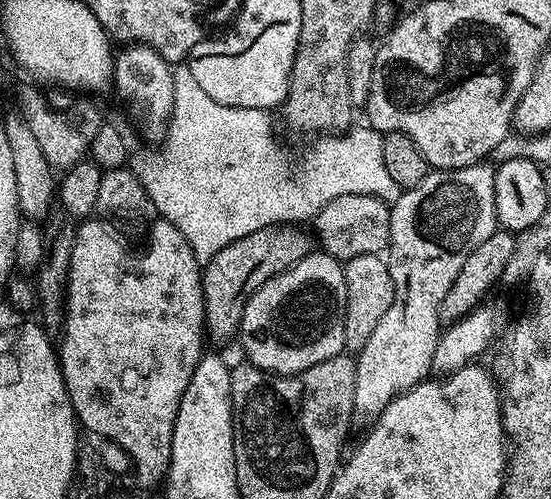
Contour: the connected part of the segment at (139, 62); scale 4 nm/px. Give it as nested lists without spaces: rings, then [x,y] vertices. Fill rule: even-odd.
[[[130,44],[116,54],[113,62],[113,85],[115,93],[129,104],[129,113],[137,120],[142,129],[141,137],[145,141],[164,142],[169,130],[169,120],[175,107],[174,66],[163,59],[149,45]]]

